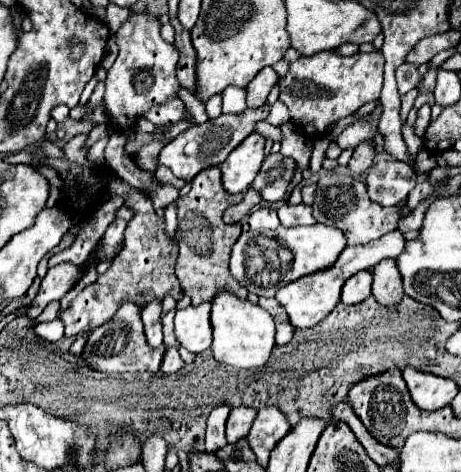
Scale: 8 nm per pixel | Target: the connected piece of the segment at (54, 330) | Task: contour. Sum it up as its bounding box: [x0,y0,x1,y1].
[35,319,64,343]

